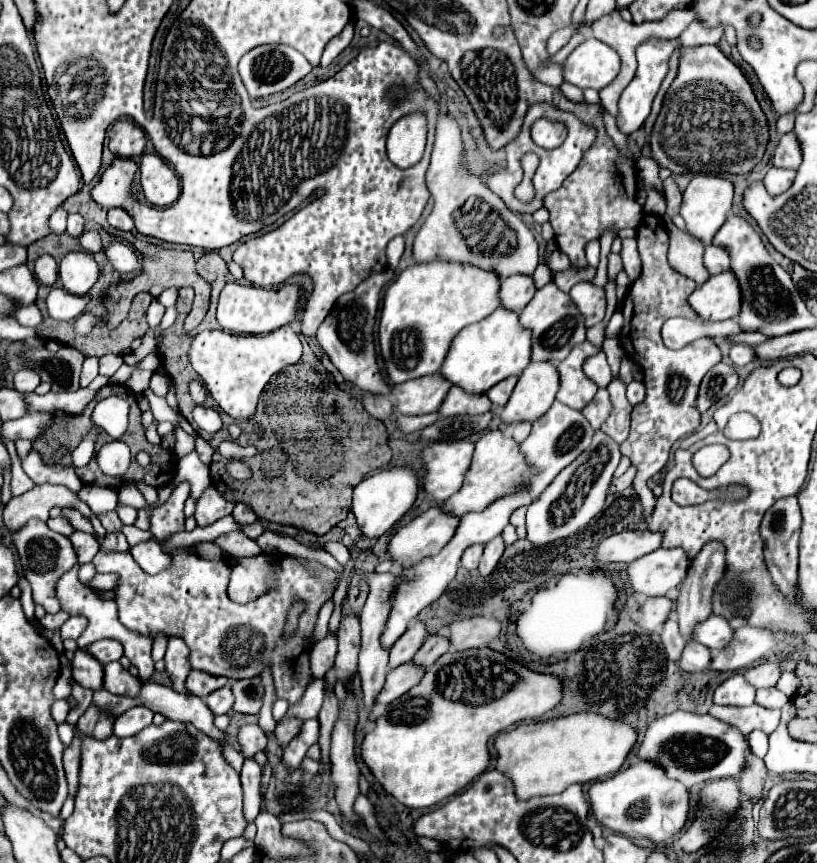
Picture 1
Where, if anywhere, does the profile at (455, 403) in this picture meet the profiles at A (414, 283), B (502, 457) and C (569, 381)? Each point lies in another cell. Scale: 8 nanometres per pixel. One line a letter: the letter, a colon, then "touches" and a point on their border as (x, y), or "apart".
A: apart
B: apart
C: apart

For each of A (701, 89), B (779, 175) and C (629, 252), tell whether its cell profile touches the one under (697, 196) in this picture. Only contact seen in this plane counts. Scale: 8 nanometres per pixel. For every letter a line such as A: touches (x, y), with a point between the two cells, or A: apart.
A: touches (710, 174)
B: apart
C: apart

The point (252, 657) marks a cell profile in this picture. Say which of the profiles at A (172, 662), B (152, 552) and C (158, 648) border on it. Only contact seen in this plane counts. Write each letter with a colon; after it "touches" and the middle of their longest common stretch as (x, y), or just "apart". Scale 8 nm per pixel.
A: touches (187, 647)
B: touches (145, 571)
C: touches (162, 633)

